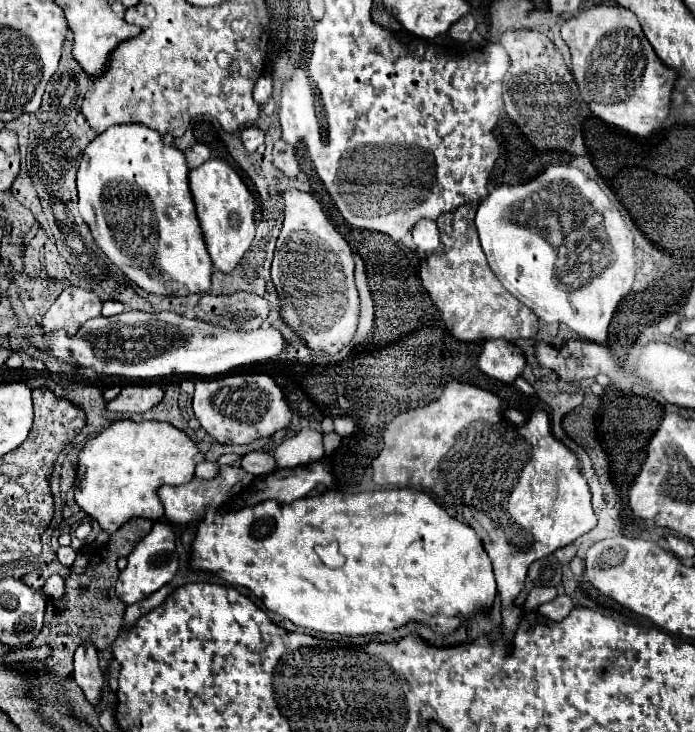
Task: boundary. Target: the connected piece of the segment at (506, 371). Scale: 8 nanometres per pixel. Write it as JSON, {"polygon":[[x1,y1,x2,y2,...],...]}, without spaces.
{"polygon":[[491,339,483,343,479,367,485,375,503,383,513,383,523,373,525,365,525,353,519,345,507,339]]}

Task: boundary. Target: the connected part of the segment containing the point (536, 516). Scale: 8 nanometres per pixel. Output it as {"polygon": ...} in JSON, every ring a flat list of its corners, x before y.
{"polygon":[[447,383,437,401,421,409,401,413,385,427,383,449,373,459,373,481,379,487,427,489,443,499,443,505,451,509,453,517,479,533,485,551,493,561,493,573,501,597,501,633,511,643,523,617,521,609,515,607,515,599,523,589,527,567,591,531,597,525,597,517,591,509,589,485,585,477,581,477,577,457,551,435,549,415,541,409,531,409,529,421,515,425,503,415,507,407,505,399,471,383]]}

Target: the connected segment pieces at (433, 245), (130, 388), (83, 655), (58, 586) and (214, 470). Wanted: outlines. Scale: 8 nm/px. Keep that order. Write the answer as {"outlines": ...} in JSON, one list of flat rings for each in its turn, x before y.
{"outlines":[[[429,219,417,221,417,225,413,227,413,241,417,245,417,251,433,253,439,245,439,231,435,221,429,221]],[[127,385,111,403,107,403,107,409,119,413,145,413,159,405,163,397,165,391,159,385]],[[91,641,81,643,75,651,73,679,83,689,85,699,91,705,97,705,99,703,99,693,101,693,101,687,103,687,103,673,99,669,97,649]],[[51,575,41,589,49,599,61,599,65,595,65,581,59,575]],[[203,461,197,465,195,469,195,475,199,479,215,479,219,475,219,463,213,463,213,461]]]}

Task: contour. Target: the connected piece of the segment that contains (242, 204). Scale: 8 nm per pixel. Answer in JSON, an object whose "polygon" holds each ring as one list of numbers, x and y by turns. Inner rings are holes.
{"polygon":[[209,159,201,167,189,171,189,187,193,193,197,217,201,223,201,231,205,237,207,251,211,255,213,267,217,271,229,273,235,269,243,253,249,249,255,237,255,199,237,175,233,167,229,167,223,159]]}

